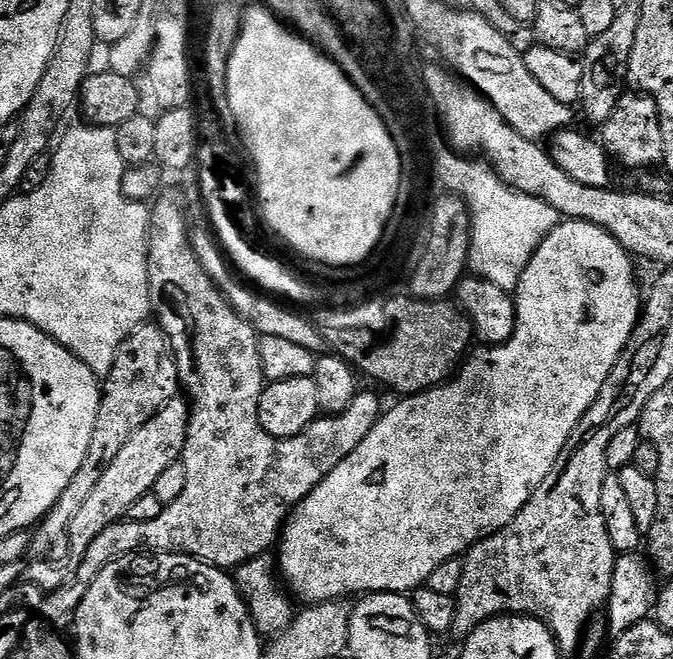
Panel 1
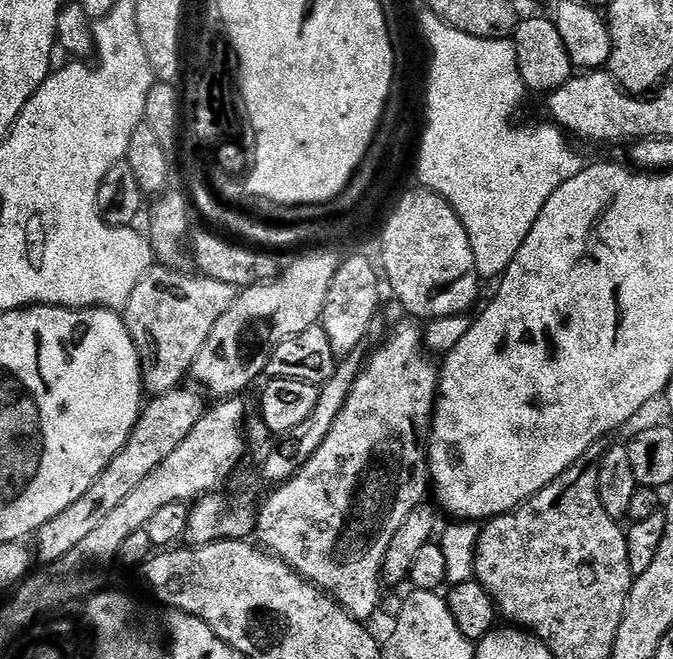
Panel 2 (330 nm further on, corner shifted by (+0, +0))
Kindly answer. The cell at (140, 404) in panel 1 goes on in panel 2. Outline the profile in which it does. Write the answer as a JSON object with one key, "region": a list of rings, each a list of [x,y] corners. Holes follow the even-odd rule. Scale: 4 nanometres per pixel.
{"region":[[[153,267],[134,286],[134,294],[130,294],[122,309],[124,324],[140,355],[145,393],[152,396],[161,396],[185,383],[198,350],[206,346],[206,338],[214,330],[214,322],[226,314],[238,295],[238,289],[226,282],[188,274],[175,268]]]}

